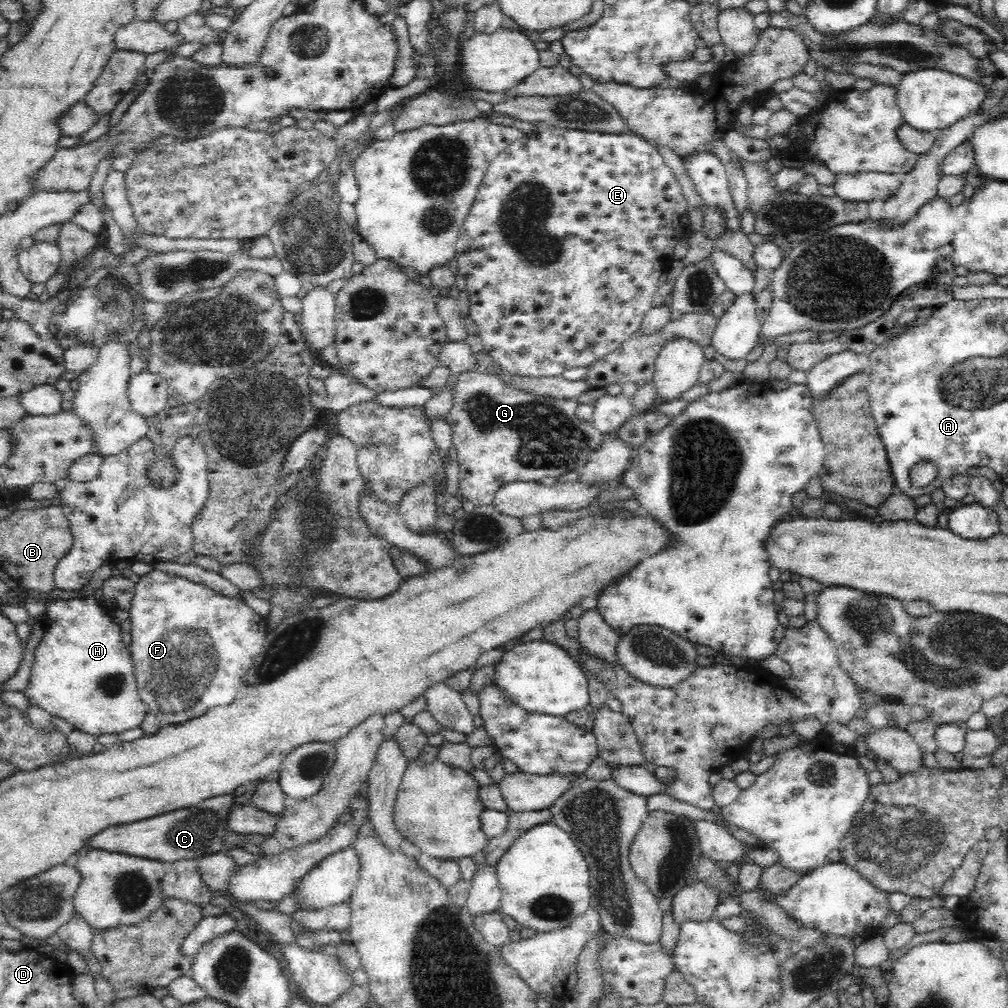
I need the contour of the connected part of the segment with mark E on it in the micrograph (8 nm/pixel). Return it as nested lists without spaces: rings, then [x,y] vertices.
[[[544,126],[540,131],[525,134],[508,144],[489,162],[455,246],[458,270],[466,281],[464,290],[469,297],[469,318],[478,327],[478,336],[487,355],[505,373],[541,378],[562,375],[570,368],[588,367],[603,360],[610,352],[618,351],[641,328],[646,312],[652,308],[658,280],[673,260],[672,250],[690,232],[689,211],[690,206],[672,169],[666,166],[654,145],[634,132],[604,134]]]

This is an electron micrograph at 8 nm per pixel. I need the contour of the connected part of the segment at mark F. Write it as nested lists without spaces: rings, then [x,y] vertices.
[[[152,569],[145,575],[142,575],[141,580],[135,584],[135,593],[131,600],[129,614],[131,624],[129,651],[134,667],[133,673],[136,679],[136,688],[142,701],[148,705],[149,710],[158,716],[163,726],[182,724],[196,718],[196,716],[202,716],[204,712],[198,712],[198,710],[206,710],[206,704],[204,704],[206,694],[208,694],[208,698],[210,696],[214,698],[214,702],[212,702],[214,706],[230,704],[234,700],[234,696],[238,694],[238,686],[241,685],[243,676],[252,666],[254,657],[257,657],[265,647],[268,631],[266,618],[246,605],[246,601],[243,598],[227,598],[227,596],[222,596],[205,585],[195,584],[194,581],[187,580],[186,577],[175,576],[174,573],[162,571],[162,569]]]

